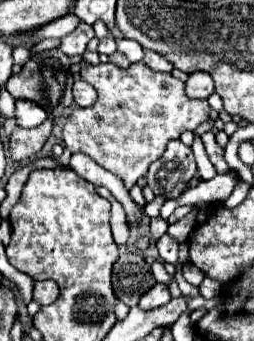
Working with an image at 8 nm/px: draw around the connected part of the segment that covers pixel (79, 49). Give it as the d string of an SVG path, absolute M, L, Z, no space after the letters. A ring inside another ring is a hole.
M80 23L76 31L72 31L68 37L62 39L62 45L58 49L62 53L84 53L90 39L92 39L92 27L86 23Z

